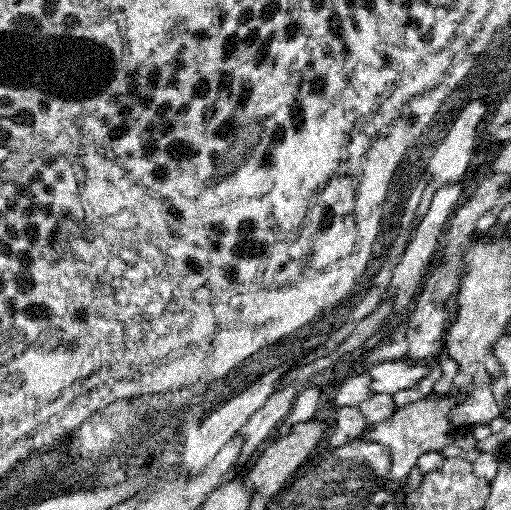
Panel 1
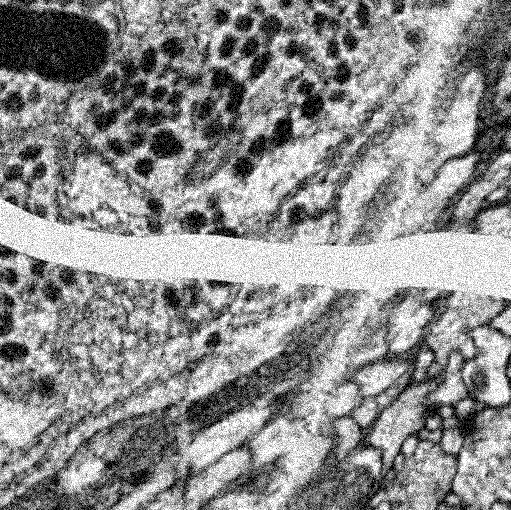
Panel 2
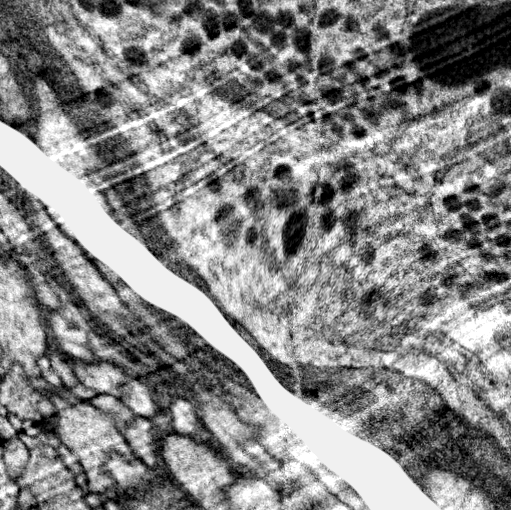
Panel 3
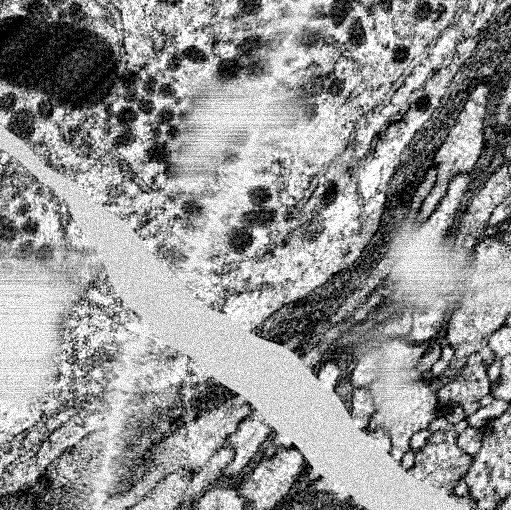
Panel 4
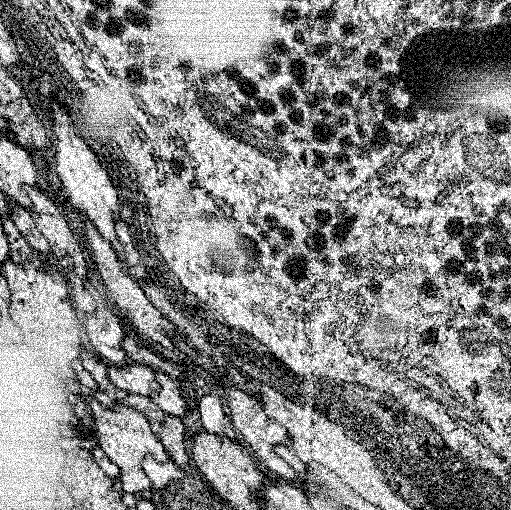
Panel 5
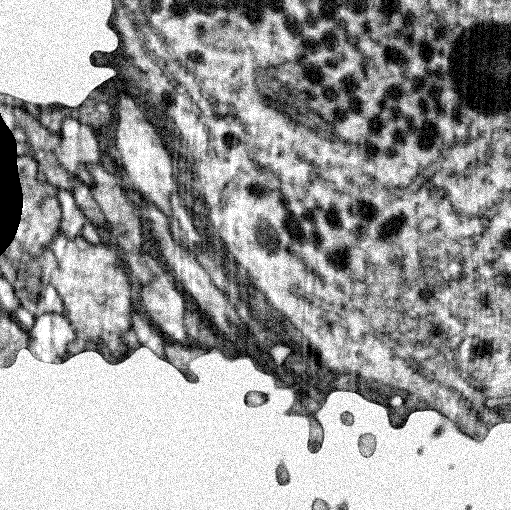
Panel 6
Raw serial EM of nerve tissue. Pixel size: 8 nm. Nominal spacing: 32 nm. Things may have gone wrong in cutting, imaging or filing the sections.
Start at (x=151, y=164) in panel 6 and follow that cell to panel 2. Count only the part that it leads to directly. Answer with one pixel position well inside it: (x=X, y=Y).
(x=459, y=134)

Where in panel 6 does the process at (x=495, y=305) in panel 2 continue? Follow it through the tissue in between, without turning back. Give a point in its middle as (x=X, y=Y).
(x=87, y=274)

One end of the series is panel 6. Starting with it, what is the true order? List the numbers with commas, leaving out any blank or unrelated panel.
6, 5, 3, 4, 1, 2

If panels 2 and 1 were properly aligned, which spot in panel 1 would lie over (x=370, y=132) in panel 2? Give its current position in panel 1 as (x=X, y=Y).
(x=381, y=125)

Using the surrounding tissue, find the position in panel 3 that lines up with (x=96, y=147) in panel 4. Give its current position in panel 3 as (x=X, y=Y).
(x=426, y=118)

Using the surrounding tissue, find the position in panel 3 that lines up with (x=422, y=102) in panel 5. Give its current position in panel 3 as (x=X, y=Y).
(x=430, y=77)

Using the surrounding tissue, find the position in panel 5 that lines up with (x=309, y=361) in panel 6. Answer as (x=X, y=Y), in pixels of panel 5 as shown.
(x=275, y=369)

